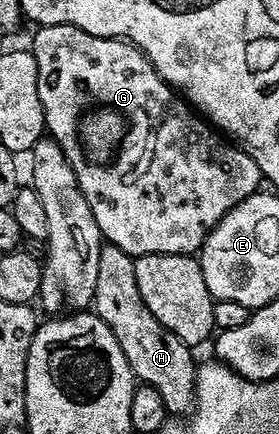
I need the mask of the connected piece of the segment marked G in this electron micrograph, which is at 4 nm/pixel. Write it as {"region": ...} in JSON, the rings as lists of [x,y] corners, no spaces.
{"region":[[[45,24],[36,32],[39,33],[36,34],[35,41],[29,44],[29,51],[35,55],[37,62],[37,94],[43,107],[43,122],[50,139],[56,140],[65,158],[69,158],[69,166],[73,166],[73,174],[77,174],[77,186],[81,186],[81,194],[85,194],[85,202],[89,202],[89,210],[93,210],[93,218],[97,218],[97,226],[106,243],[125,250],[125,254],[132,258],[145,254],[189,256],[198,253],[213,226],[217,226],[217,222],[221,222],[221,218],[225,218],[225,214],[229,214],[229,210],[233,210],[237,202],[260,191],[263,175],[257,162],[253,162],[253,158],[249,158],[249,154],[245,154],[242,148],[224,139],[186,100],[176,95],[159,77],[140,48],[122,38],[101,38],[85,34],[85,30],[72,24]]]}

